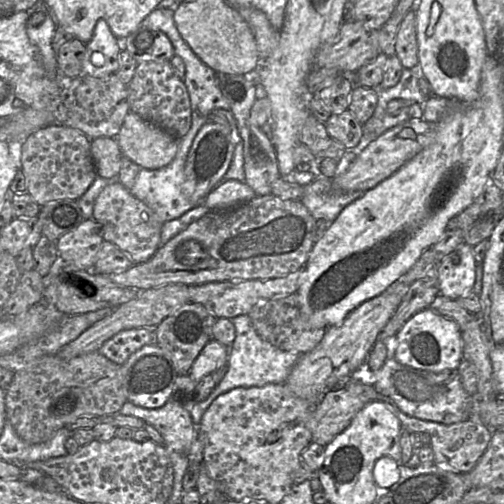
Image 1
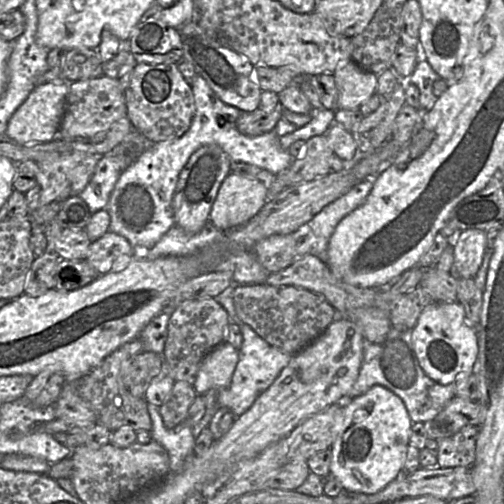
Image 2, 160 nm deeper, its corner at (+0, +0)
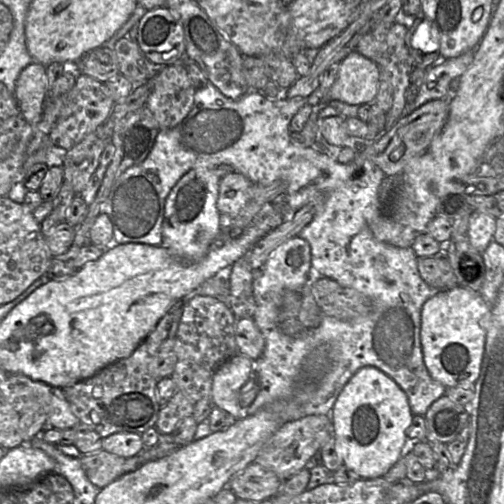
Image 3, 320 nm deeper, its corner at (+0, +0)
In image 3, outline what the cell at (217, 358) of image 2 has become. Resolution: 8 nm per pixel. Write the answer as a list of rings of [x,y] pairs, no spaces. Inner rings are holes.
[[[238,353],[222,363],[213,375],[211,400],[215,407],[239,419],[239,391],[253,377],[254,361]]]

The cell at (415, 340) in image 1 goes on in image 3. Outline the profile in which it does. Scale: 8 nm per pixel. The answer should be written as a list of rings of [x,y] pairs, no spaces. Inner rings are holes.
[[[460,286],[436,291],[421,311],[421,347],[431,377],[447,388],[474,388],[485,350],[491,305],[479,293]]]

